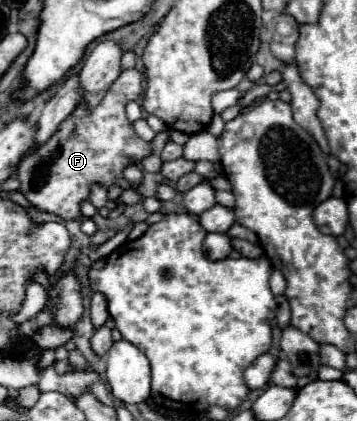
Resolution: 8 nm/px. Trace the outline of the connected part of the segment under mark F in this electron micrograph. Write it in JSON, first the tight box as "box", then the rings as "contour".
{"box":[17,69,151,221],"contour":[[[137,69],[123,71],[97,107],[87,109],[85,105],[79,105],[45,145],[21,161],[17,171],[17,179],[21,181],[19,191],[37,211],[58,211],[58,216],[65,221],[78,220],[81,219],[79,203],[87,199],[91,183],[109,187],[113,181],[117,181],[123,189],[131,187],[123,179],[123,169],[131,163],[139,163],[151,153],[151,145],[135,135],[131,123],[125,117],[125,105],[129,101],[141,99],[141,93],[141,73]]]}

